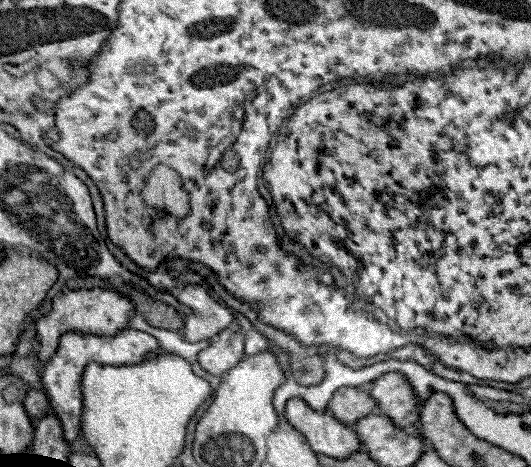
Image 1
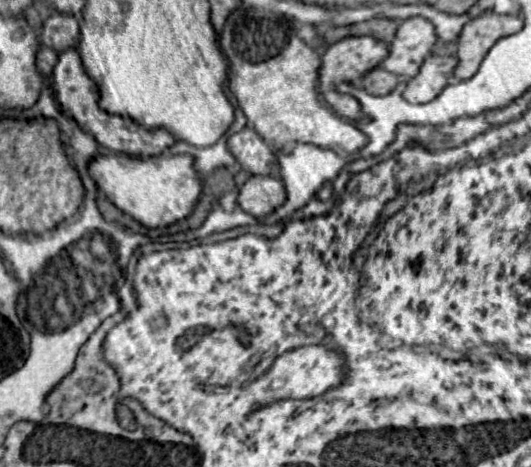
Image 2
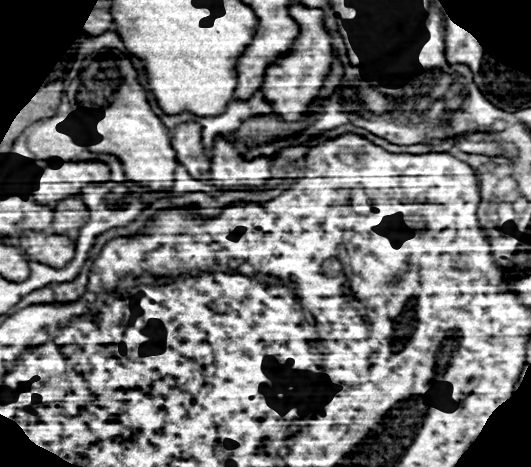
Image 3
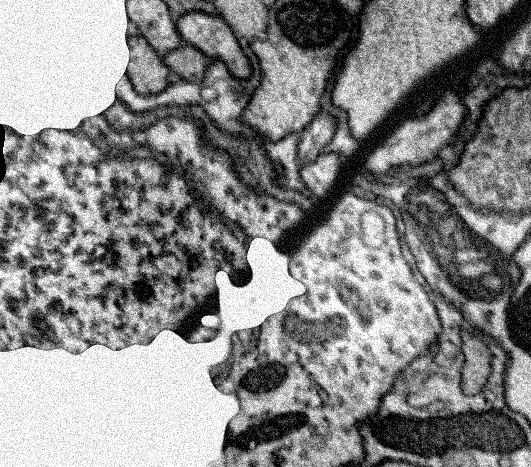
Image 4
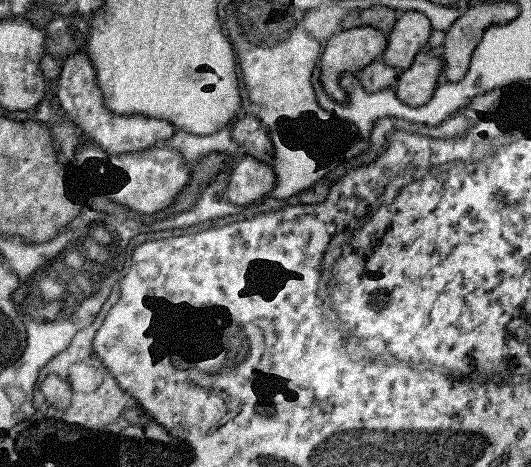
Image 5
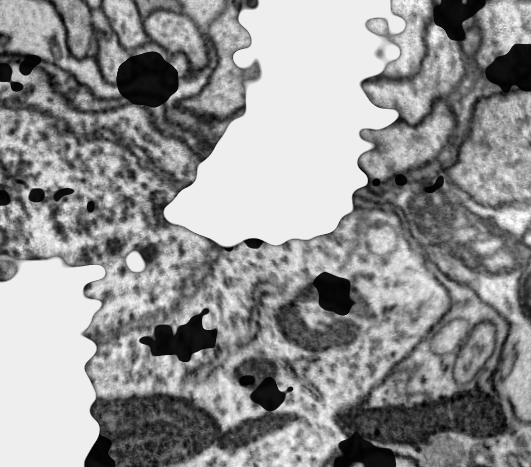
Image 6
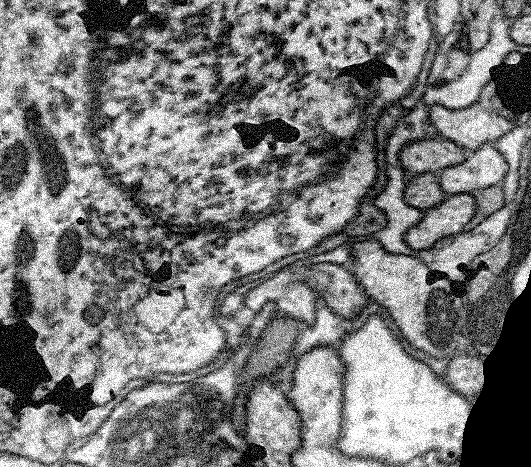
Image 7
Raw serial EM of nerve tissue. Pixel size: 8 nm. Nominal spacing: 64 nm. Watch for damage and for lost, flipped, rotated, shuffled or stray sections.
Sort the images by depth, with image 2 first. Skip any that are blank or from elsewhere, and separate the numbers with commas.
2, 5, 6, 4, 3, 1, 7

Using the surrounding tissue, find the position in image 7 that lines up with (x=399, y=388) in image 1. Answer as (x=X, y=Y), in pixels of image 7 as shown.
(x=420, y=146)

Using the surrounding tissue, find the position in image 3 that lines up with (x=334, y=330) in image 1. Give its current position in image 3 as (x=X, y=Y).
(x=146, y=233)

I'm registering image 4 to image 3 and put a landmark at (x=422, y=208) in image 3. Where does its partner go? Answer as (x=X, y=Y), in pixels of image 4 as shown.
(x=379, y=312)

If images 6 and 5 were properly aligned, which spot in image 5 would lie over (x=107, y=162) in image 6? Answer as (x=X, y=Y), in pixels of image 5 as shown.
(x=418, y=190)

